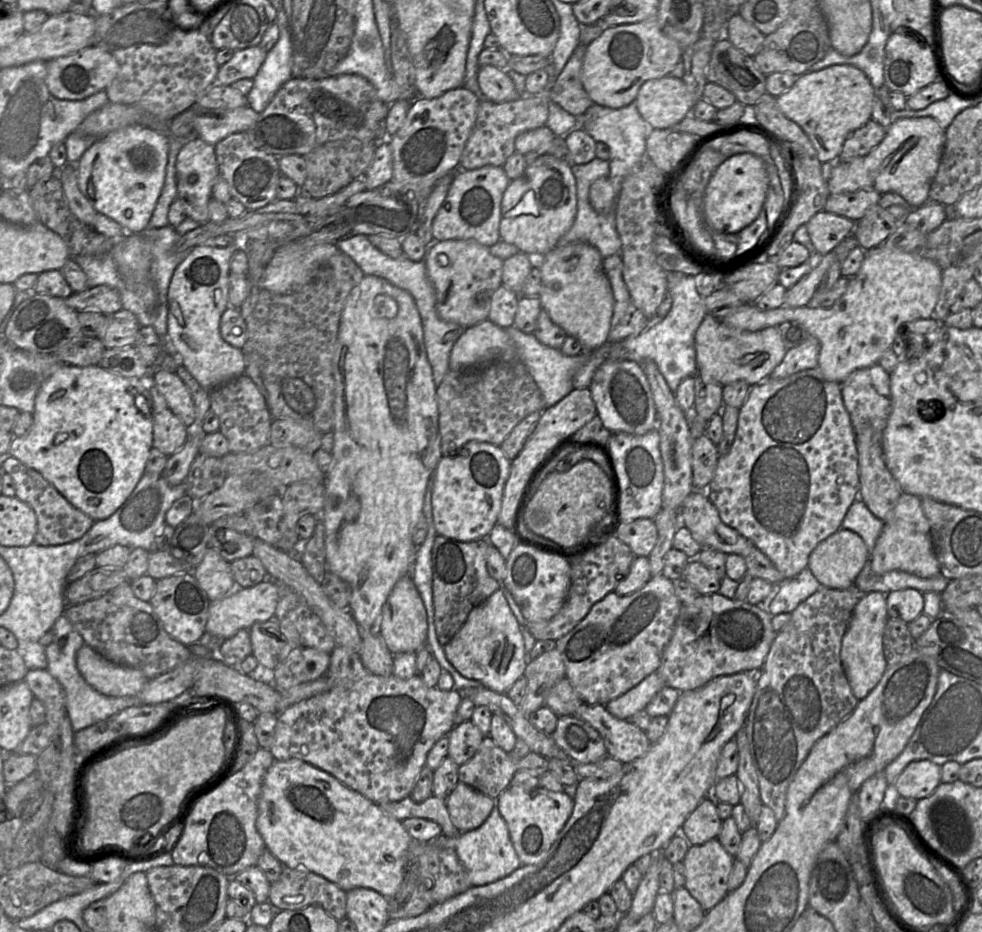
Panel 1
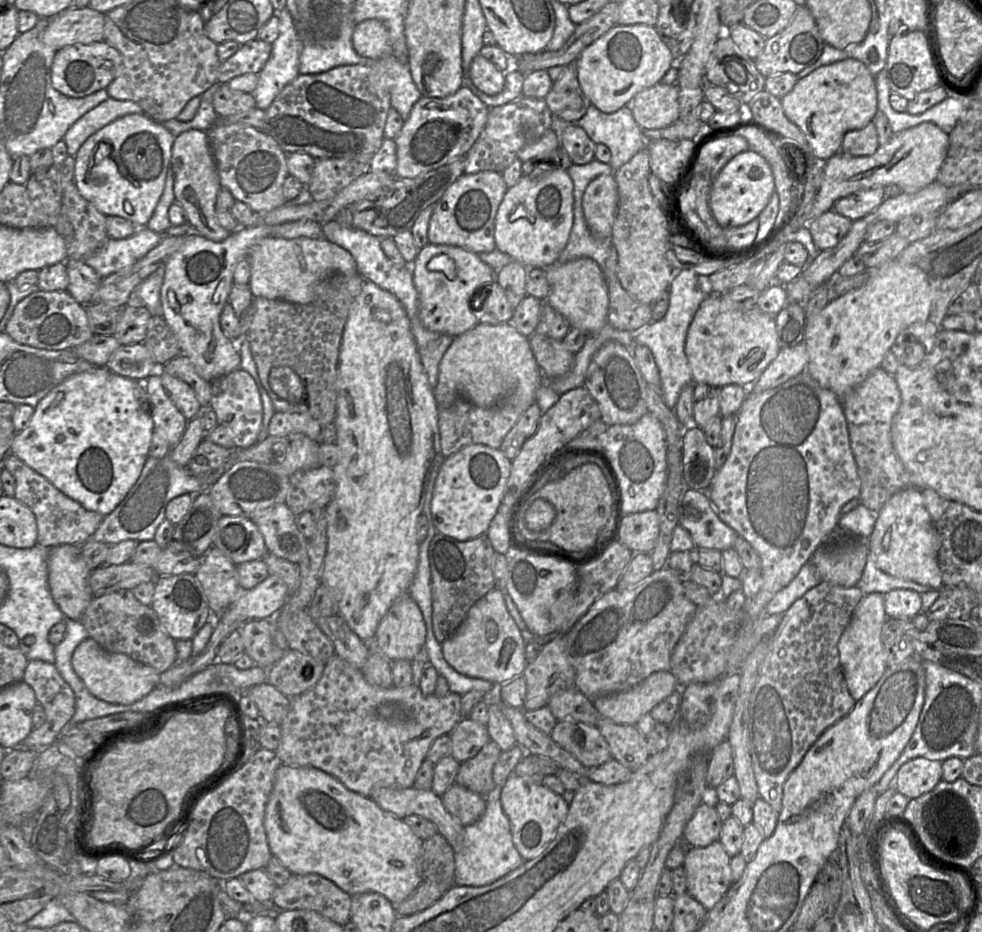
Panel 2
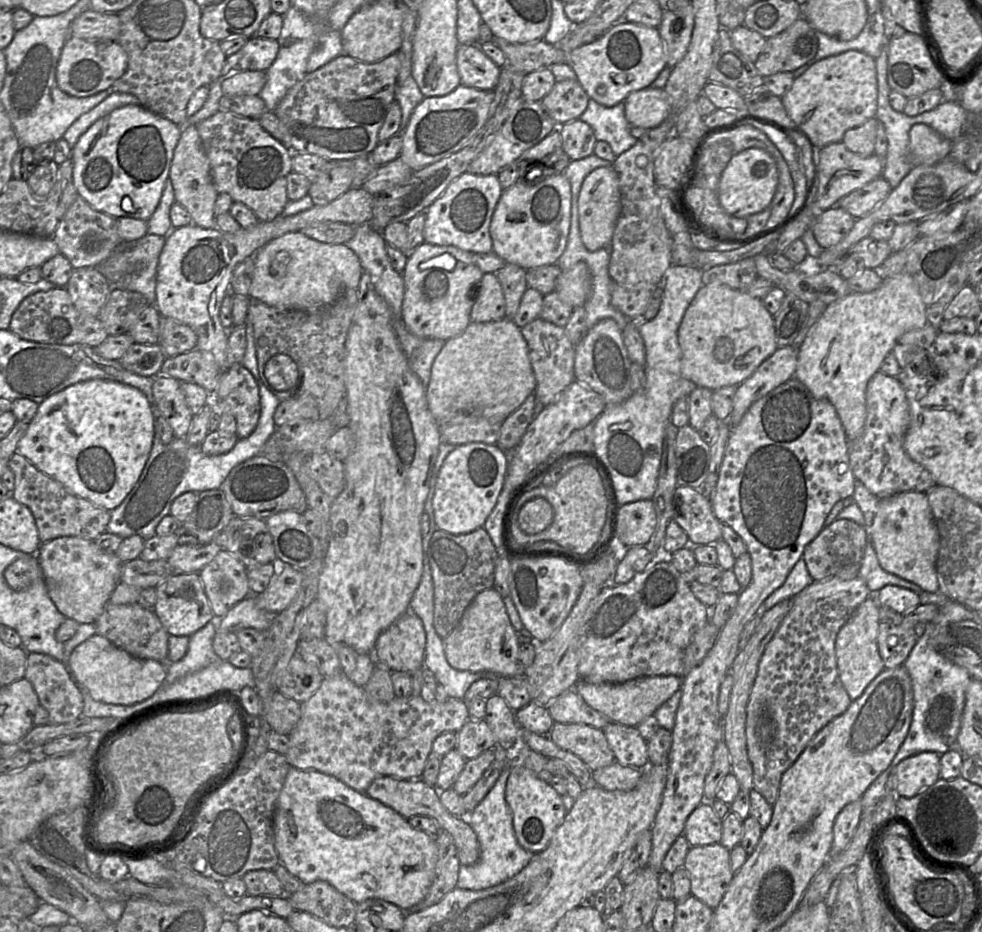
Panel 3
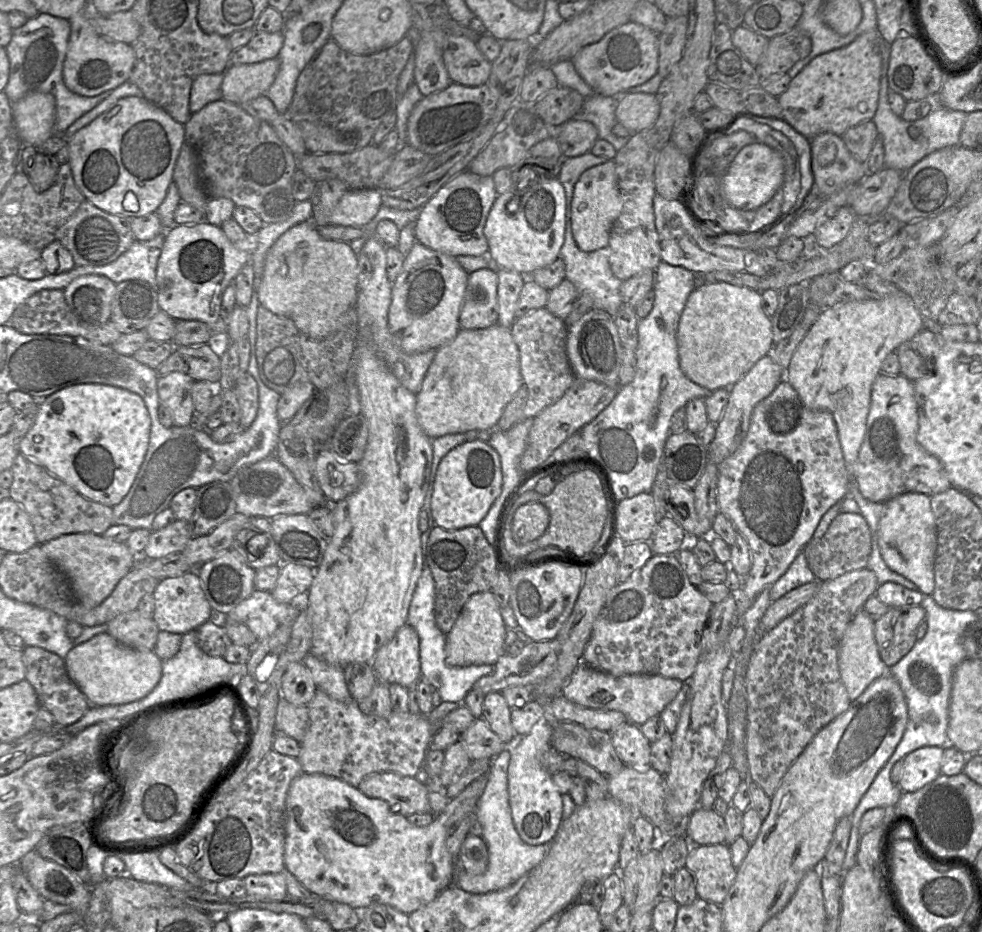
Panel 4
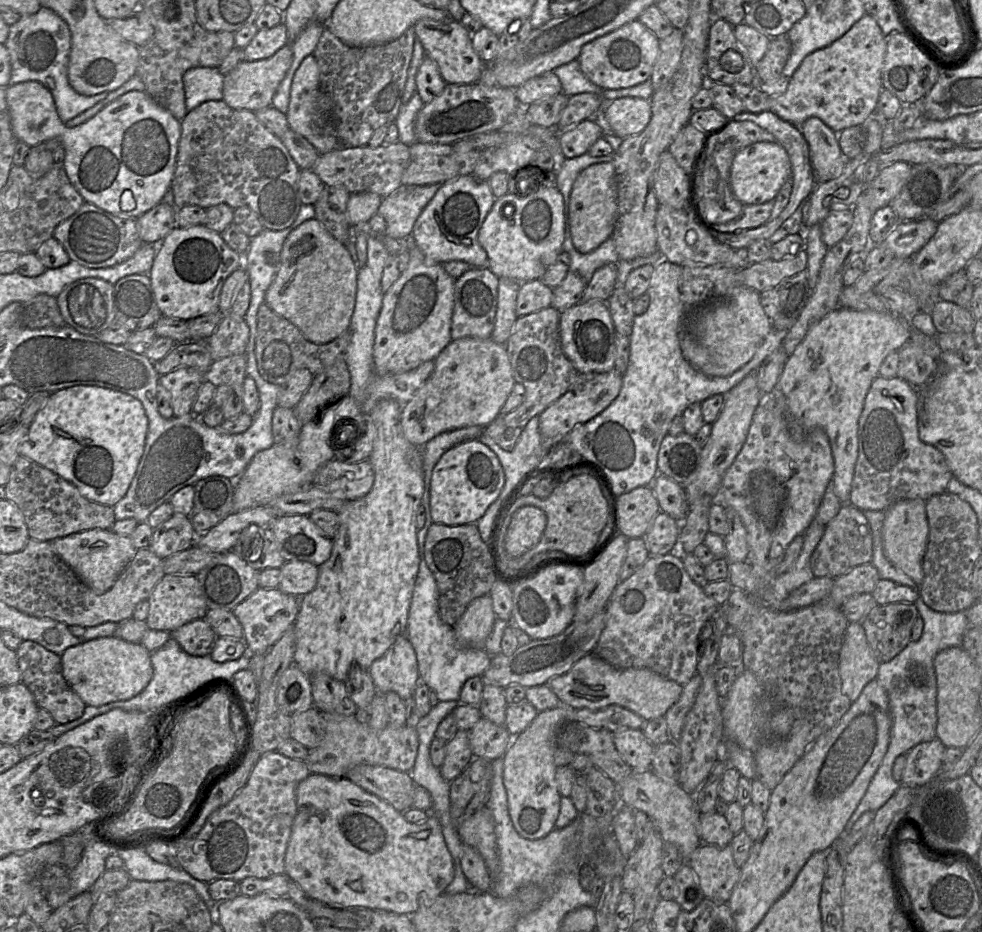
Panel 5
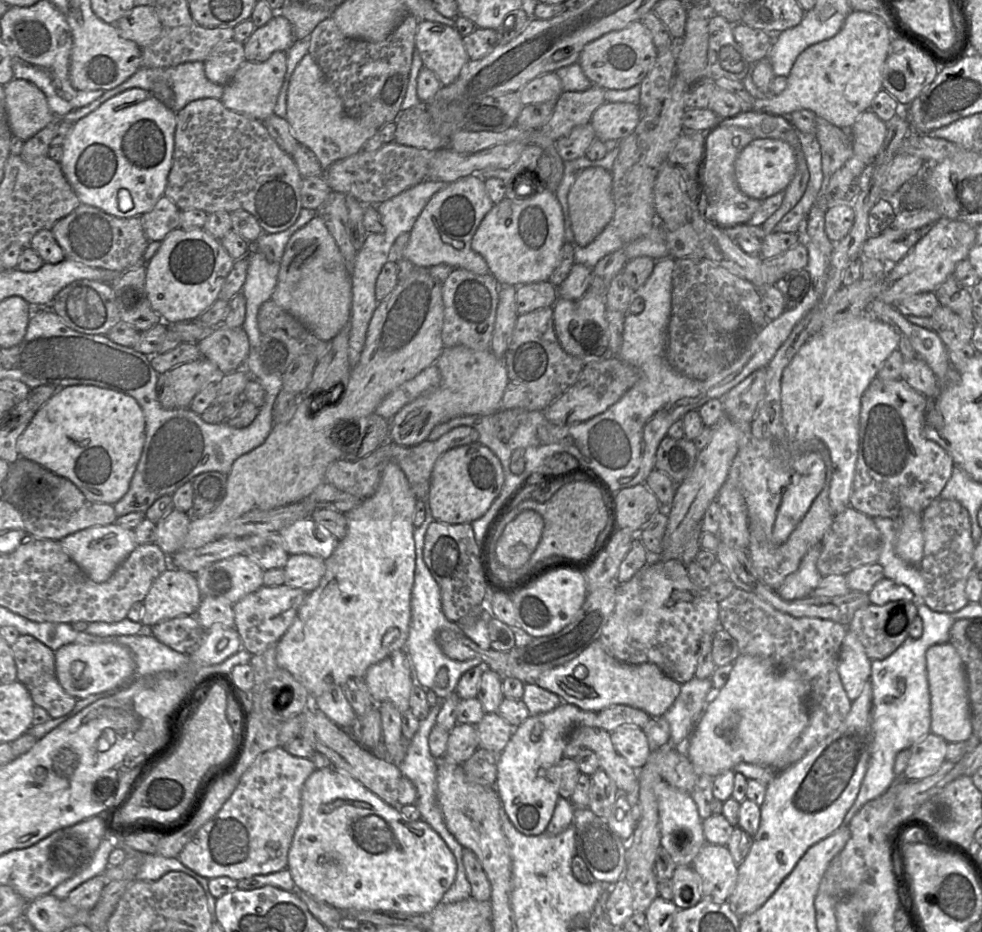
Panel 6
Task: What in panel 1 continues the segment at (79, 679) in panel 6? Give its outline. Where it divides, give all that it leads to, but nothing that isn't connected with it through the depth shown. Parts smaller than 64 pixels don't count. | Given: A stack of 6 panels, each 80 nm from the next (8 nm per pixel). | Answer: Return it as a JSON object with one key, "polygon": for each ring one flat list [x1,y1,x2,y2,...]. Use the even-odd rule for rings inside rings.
{"polygon":[[87,644,77,651,76,666,90,686,110,697,135,697,149,681,142,671,113,663]]}

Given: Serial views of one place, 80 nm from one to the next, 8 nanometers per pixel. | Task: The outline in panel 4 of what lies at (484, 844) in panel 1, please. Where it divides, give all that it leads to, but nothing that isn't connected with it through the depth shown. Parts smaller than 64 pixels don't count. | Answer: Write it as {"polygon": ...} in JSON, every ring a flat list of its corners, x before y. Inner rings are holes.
{"polygon":[[505,748,491,759,486,788,475,810,475,829,484,839,489,853,487,870,481,875,471,875,461,870,455,880,464,891,485,894,504,889,538,865,548,854,550,843,531,845,524,842,516,830,512,818,508,793,508,766,510,748]]}

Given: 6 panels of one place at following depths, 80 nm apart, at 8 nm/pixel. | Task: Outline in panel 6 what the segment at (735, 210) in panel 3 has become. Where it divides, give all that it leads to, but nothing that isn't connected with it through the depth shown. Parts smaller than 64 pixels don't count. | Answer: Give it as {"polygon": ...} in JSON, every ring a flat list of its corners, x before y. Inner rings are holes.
{"polygon":[[757,138,740,152,735,161,735,178,739,189,748,197,764,200,784,191,797,170,794,149,785,141]]}

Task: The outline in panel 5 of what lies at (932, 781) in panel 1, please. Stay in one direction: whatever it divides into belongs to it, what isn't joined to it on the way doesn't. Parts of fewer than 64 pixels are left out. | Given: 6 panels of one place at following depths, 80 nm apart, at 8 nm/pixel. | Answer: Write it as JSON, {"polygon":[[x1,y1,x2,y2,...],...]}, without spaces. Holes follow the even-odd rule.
{"polygon":[[935,738,911,748,906,755,906,763,900,783,911,788,928,784,943,764,946,747]]}

